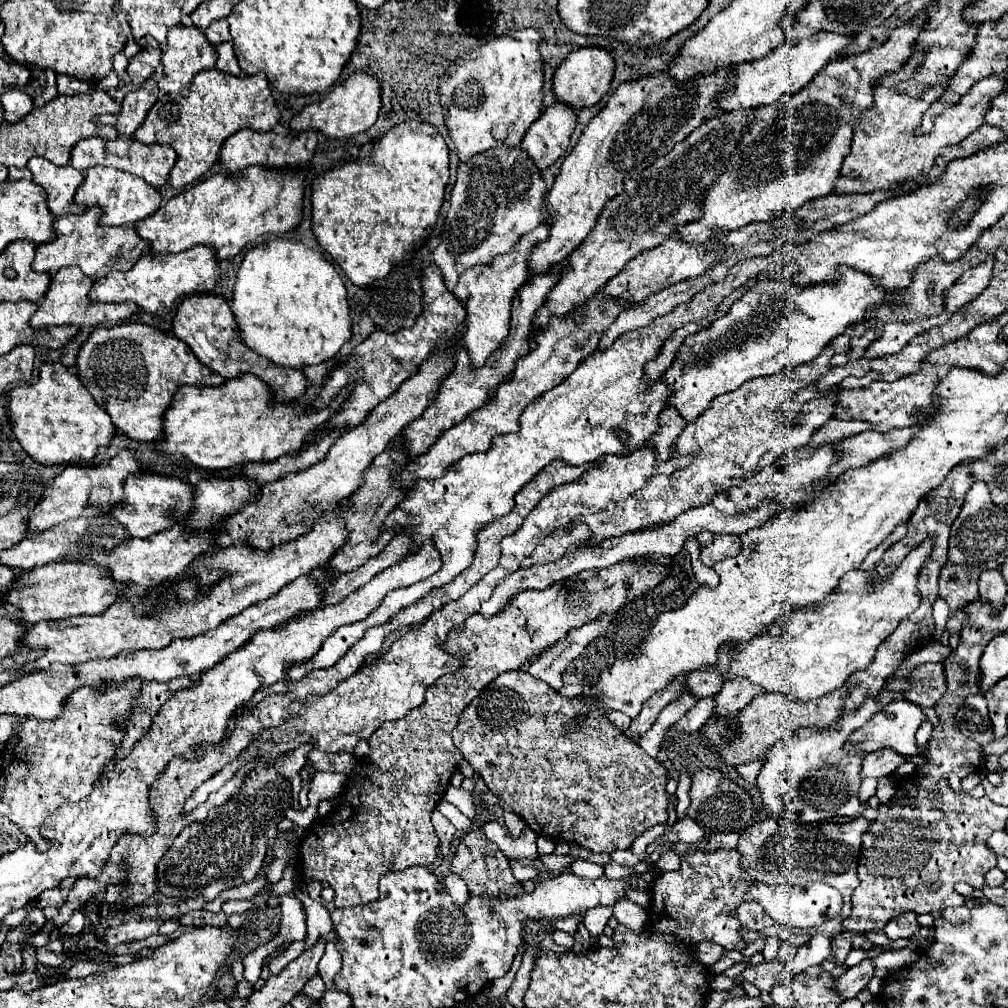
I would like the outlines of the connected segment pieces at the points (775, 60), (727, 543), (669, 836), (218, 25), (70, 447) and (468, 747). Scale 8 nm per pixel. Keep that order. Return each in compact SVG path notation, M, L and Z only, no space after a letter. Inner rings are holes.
M816 32L812 38L804 38L798 44L782 44L770 54L766 54L760 60L744 62L740 68L736 68L736 76L732 78L732 90L724 92L718 96L716 106L726 112L726 110L738 110L738 108L758 108L766 104L774 104L780 96L784 94L796 94L802 90L812 78L832 60L836 60L842 50L850 46L854 36L840 36L832 32Z
M714 534L714 542L706 548L702 548L700 560L704 566L712 568L716 562L730 556L730 548L732 548L732 554L740 552L740 536L736 536L736 534Z
M684 818L672 824L672 828L662 836L664 842L688 842L688 844L698 844L704 838L704 830L692 820Z
M216 20L208 28L204 28L202 32L208 38L208 42L212 42L212 46L216 46L216 44L220 44L224 40L230 40L230 32L228 32L228 22L226 20Z
M44 362L40 366L38 380L32 384L22 384L10 390L10 404L8 404L8 420L12 424L12 430L24 448L28 456L38 460L44 466L54 464L86 464L96 454L100 454L104 448L110 446L116 426L112 424L112 418L108 418L106 410L96 404L96 400L88 394L86 386L80 382L78 374L72 374L64 364L58 362Z
M526 670L504 672L468 704L452 738L468 764L482 776L490 792L522 816L538 836L610 854L614 850L626 850L646 828L666 822L666 770L606 716L592 712L580 718L578 712L584 702L588 702L588 698L566 698ZM572 722L576 722L576 730L568 732L566 726Z

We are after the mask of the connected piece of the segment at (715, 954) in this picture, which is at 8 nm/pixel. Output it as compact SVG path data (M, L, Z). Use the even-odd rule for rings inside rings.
M700 942L700 944L696 944L696 950L694 950L698 960L704 962L706 966L714 966L720 958L724 958L724 952L726 950L714 942Z

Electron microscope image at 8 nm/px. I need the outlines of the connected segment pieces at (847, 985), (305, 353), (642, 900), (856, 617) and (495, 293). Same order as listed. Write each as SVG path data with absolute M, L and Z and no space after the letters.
M866 958L862 960L860 964L852 966L846 974L842 974L838 980L836 980L836 992L840 992L842 998L854 998L860 990L864 990L872 978L872 972L874 972L874 962L872 958Z
M268 236L264 244L258 244L246 252L236 276L232 312L236 314L246 346L280 366L304 368L330 360L352 336L348 292L334 266L322 256L322 252L282 236Z
M628 887L626 895L630 901L642 906L643 908L648 908L648 906L650 906L651 896L648 892L637 891L633 887Z
M932 538L924 540L916 550L910 550L908 558L904 558L888 578L864 570L844 574L836 590L828 594L816 610L798 610L786 616L782 622L782 634L760 634L752 638L748 646L740 646L724 678L746 676L766 692L782 692L800 702L820 698L844 686L850 674L870 666L876 648L898 628L902 618L920 606L916 582L920 568L930 558L930 552Z
M544 222L536 230L524 234L516 242L512 252L502 254L500 258L494 258L492 264L488 264L488 266L474 266L472 270L464 270L464 274L460 274L460 280L452 292L468 304L468 316L466 316L468 330L464 334L464 346L470 354L472 366L476 366L476 368L484 366L486 358L508 336L512 300L514 300L516 292L520 290L520 286L528 280L528 274L530 274L528 272L528 252L532 252L538 242L548 238L548 230L550 230L550 226L548 226L548 222Z

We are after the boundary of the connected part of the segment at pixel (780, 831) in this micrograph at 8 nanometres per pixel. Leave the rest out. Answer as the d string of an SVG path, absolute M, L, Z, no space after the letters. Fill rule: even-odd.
M864 816L850 820L850 822L818 822L816 826L812 824L800 824L800 822L788 822L788 820L766 820L766 822L756 822L750 826L738 840L738 850L742 852L740 866L756 880L762 880L764 884L800 884L800 882L828 882L832 888L836 888L842 898L844 898L844 914L846 918L850 914L850 896L854 888L858 886L858 876L856 876L856 866L858 866L858 854L862 846L862 834L868 832L868 826L872 822L866 820Z

